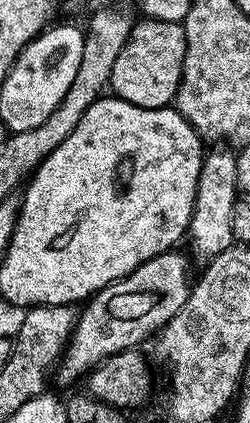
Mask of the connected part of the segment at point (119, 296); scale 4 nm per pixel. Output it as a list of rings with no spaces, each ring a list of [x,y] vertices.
[[[169,250],[158,254],[154,258],[147,260],[145,264],[139,264],[131,274],[122,277],[120,280],[107,284],[101,292],[97,292],[79,309],[76,318],[76,328],[72,331],[72,336],[68,340],[68,346],[64,349],[60,363],[54,372],[54,380],[60,384],[76,384],[85,379],[93,368],[119,352],[125,352],[131,348],[139,349],[143,340],[151,341],[153,337],[164,328],[178,310],[186,302],[190,291],[190,276],[188,280],[188,260],[189,257],[183,256],[180,250]]]

